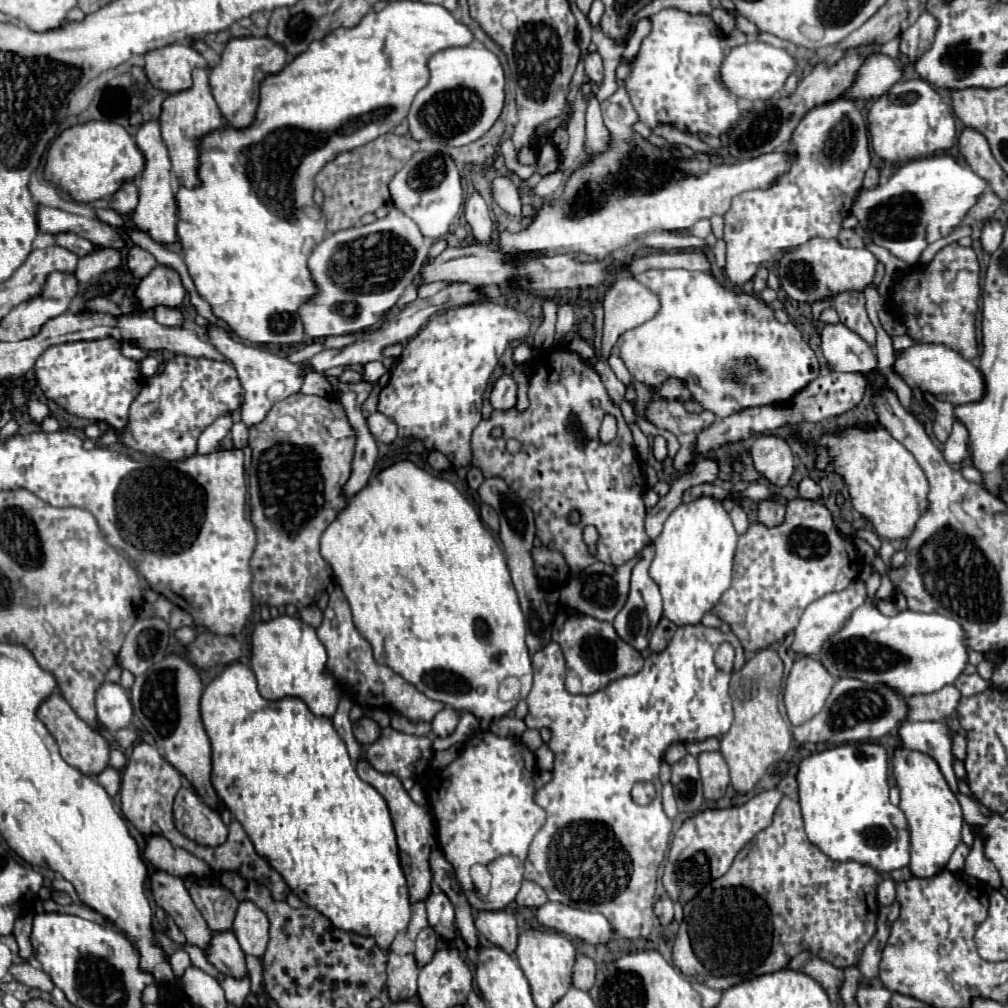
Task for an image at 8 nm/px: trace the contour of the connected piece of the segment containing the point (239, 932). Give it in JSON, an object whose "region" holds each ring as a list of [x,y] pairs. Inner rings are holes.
{"region":[[[241,901],[237,917],[233,921],[233,933],[247,955],[263,957],[269,943],[269,921],[267,915],[257,909],[251,901]]]}

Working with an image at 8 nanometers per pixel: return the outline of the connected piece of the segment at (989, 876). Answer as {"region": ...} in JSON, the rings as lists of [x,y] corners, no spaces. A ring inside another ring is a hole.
{"region":[[[975,831],[975,837],[977,837],[975,845],[973,845],[973,849],[967,857],[967,863],[965,863],[965,873],[971,877],[977,877],[979,881],[985,881],[993,889],[1001,889],[1001,877],[999,877],[995,865],[983,855],[983,841],[977,831]]]}

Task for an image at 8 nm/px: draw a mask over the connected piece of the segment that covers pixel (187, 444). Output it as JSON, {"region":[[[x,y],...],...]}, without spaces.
{"region":[[[175,355],[165,363],[165,369],[161,375],[147,377],[139,395],[131,403],[129,409],[129,421],[127,427],[123,429],[123,435],[119,437],[117,431],[107,431],[101,435],[101,445],[113,445],[115,441],[123,441],[127,447],[141,451],[145,455],[155,455],[165,461],[177,461],[177,459],[187,459],[195,455],[197,439],[203,433],[207,425],[211,425],[219,415],[233,413],[241,405],[241,383],[237,377],[237,371],[233,369],[231,363],[227,361],[213,361],[205,357],[185,357],[185,355]]]}

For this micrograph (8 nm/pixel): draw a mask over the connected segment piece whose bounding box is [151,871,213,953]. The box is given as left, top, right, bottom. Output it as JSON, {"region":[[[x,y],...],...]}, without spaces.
{"region":[[[157,871],[155,875],[151,875],[151,889],[157,905],[163,907],[173,917],[177,927],[185,933],[187,943],[203,949],[205,953],[211,945],[213,933],[205,925],[205,919],[201,917],[193,899],[189,897],[183,879],[165,871]]]}

